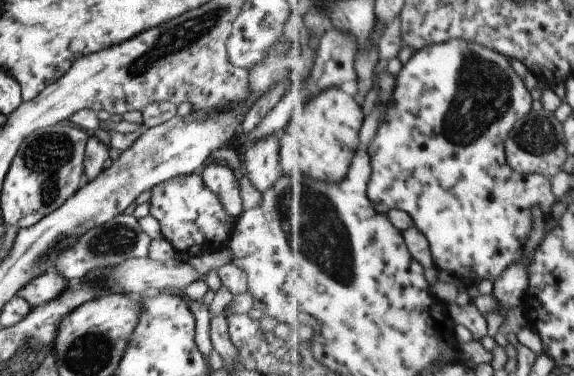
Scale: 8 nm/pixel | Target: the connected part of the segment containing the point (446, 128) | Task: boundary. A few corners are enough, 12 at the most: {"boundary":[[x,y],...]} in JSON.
{"boundary":[[454,39],[395,77],[376,212],[465,286],[520,261],[552,180],[505,142],[533,98]]}

